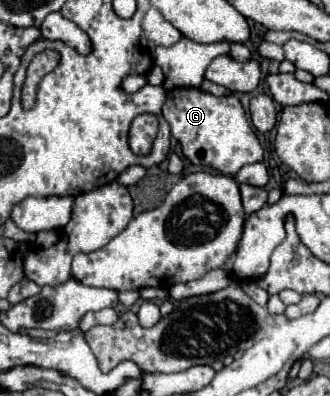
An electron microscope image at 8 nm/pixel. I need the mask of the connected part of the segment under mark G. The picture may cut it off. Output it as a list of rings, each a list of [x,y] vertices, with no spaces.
[[[176,88],[168,96],[164,108],[164,118],[170,124],[172,136],[180,142],[182,154],[198,166],[212,166],[222,174],[236,176],[244,164],[262,162],[262,146],[248,120],[240,100],[230,96],[214,96],[198,88]]]

